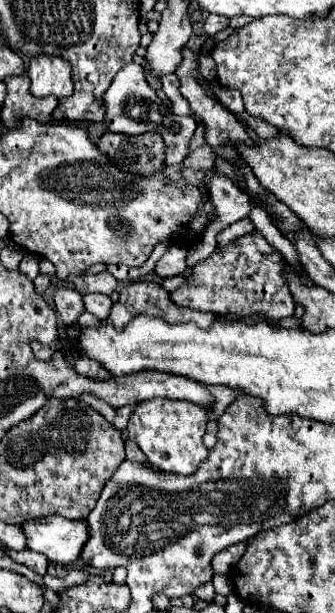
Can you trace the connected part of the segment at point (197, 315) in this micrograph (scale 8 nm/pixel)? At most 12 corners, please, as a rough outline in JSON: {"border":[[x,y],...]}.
{"border":[[137,281],[121,291],[111,323],[125,327],[135,315],[167,323],[211,327],[215,315],[175,307],[155,283]]}

